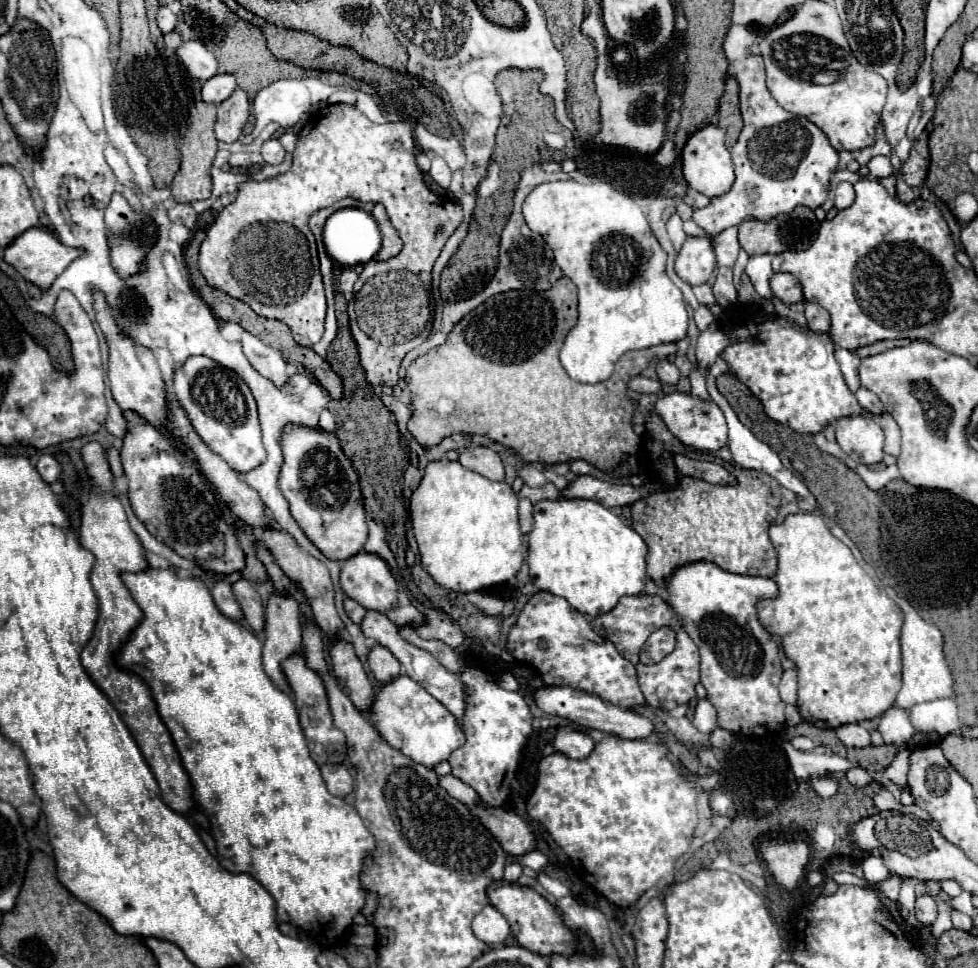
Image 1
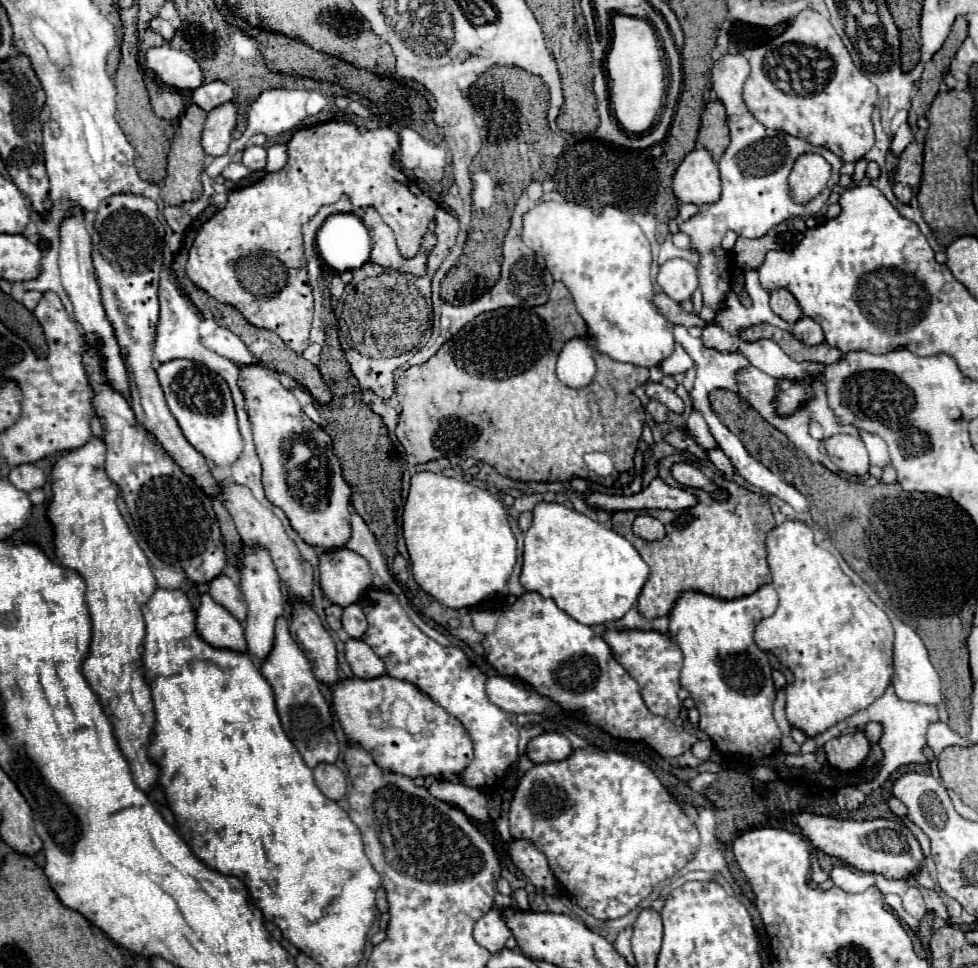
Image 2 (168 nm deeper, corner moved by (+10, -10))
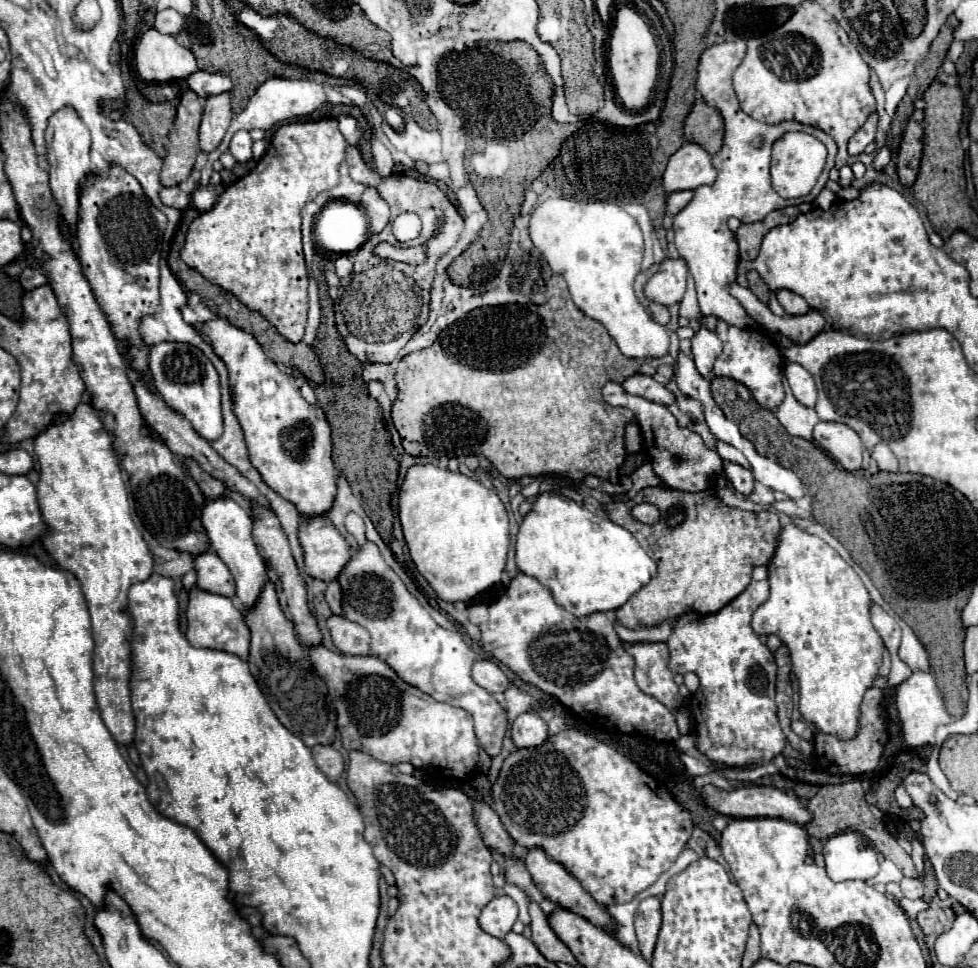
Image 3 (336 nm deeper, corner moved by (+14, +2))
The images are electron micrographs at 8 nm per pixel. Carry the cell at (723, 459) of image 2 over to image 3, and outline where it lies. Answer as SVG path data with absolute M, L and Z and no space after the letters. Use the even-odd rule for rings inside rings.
M723 463L723 469L725 469L725 475L727 479L733 483L733 487L743 493L743 495L749 495L753 491L753 475L749 469L737 465L737 463Z

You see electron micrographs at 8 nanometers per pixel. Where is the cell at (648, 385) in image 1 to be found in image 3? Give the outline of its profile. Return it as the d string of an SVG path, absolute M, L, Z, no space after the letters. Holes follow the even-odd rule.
M607 383L603 387L603 399L609 405L625 405L637 415L637 423L643 433L643 443L649 445L647 453L651 457L653 471L661 479L661 485L665 485L665 489L681 489L689 493L703 491L709 485L709 479L715 479L715 475L723 469L723 459L713 449L707 449L697 433L679 427L665 405L647 401L637 395L629 395L621 389L619 383ZM675 457L679 457L679 463L673 461Z

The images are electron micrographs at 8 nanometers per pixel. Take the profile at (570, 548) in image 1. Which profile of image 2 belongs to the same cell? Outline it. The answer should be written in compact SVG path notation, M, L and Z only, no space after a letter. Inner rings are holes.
M539 503L533 509L533 523L525 535L521 585L527 591L537 591L557 603L561 611L571 615L583 625L607 625L619 621L637 601L645 581L649 579L649 567L637 553L637 549L615 531L589 519L575 509L559 503Z

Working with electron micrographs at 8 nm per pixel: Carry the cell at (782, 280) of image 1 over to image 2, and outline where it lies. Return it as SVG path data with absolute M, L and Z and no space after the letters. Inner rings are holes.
M775 289L775 291L771 291L771 309L781 319L785 319L791 325L803 317L801 307L797 305L795 297L787 289Z

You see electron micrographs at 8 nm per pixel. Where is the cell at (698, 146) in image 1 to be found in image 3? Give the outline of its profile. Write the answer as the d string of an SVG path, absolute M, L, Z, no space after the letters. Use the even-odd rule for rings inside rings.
M683 143L677 153L671 155L663 173L663 187L667 193L697 189L701 185L713 185L717 171L711 163L711 155L697 143Z

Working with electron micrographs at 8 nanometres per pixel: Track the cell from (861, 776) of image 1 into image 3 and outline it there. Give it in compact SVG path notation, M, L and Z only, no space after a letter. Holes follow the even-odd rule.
M849 781L849 783L841 783L841 785L823 785L819 789L819 793L809 801L809 809L813 811L813 819L815 819L809 825L805 825L807 831L809 831L809 835L825 839L829 835L837 835L837 833L845 833L845 831L857 831L857 833L865 835L873 843L873 847L879 853L883 853L883 857L891 859L903 871L905 877L919 877L917 869L915 869L915 865L911 861L911 855L907 855L899 847L897 839L885 833L881 821L877 821L871 815L869 805L865 803L865 791L863 791L863 787L861 787L859 781Z

